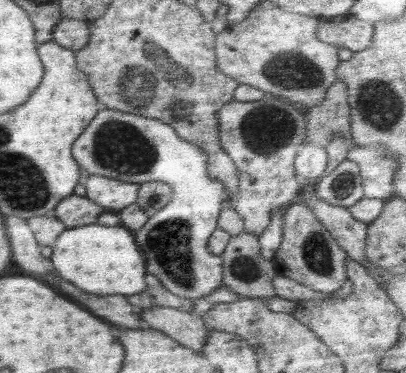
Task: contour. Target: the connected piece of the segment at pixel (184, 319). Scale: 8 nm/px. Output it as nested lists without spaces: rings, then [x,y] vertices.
[[[153,306],[143,308],[141,321],[147,322],[152,329],[161,331],[179,344],[200,352],[209,338],[210,328],[200,315],[171,307]]]

